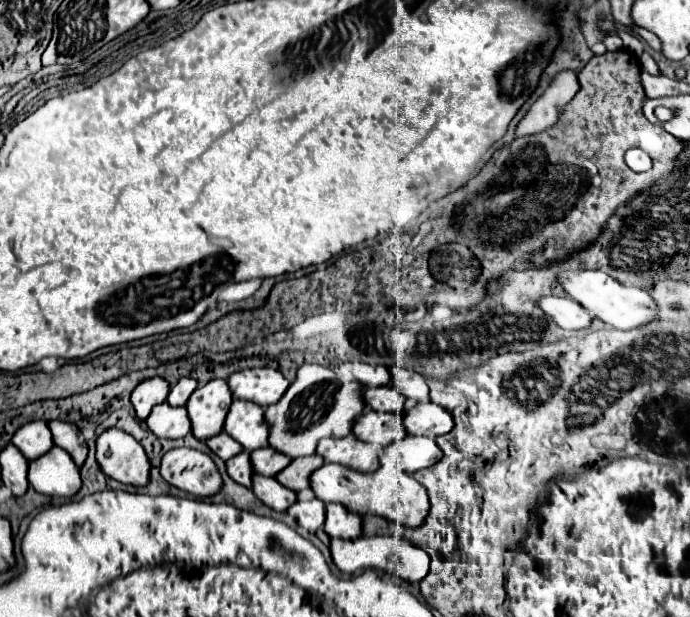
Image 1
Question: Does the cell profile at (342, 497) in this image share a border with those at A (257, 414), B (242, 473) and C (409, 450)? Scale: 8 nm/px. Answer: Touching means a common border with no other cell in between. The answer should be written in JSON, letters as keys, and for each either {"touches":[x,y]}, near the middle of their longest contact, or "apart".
{"A":"apart","B":"apart","C":{"touches":[406,472]}}

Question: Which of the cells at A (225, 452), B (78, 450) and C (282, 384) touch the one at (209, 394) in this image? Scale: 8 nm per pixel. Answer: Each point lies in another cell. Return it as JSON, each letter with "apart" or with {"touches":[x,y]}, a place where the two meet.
{"A":{"touches":[214,435]},"B":"apart","C":{"touches":[229,389]}}

